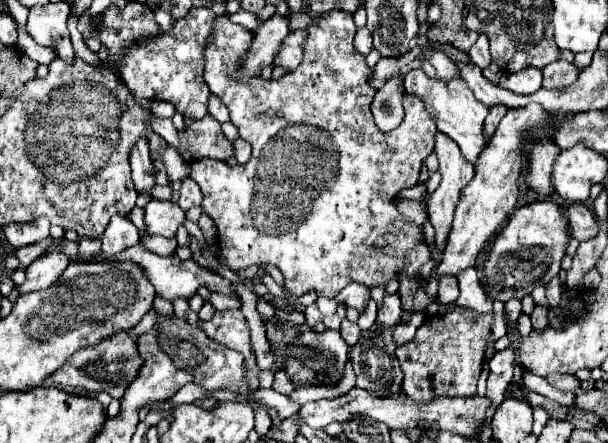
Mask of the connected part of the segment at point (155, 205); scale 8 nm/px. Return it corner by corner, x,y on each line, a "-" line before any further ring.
149,201
145,205
145,233
147,237
151,235
163,235
163,237
173,237
177,227
183,225
185,221
185,211
177,203
163,203
163,201

